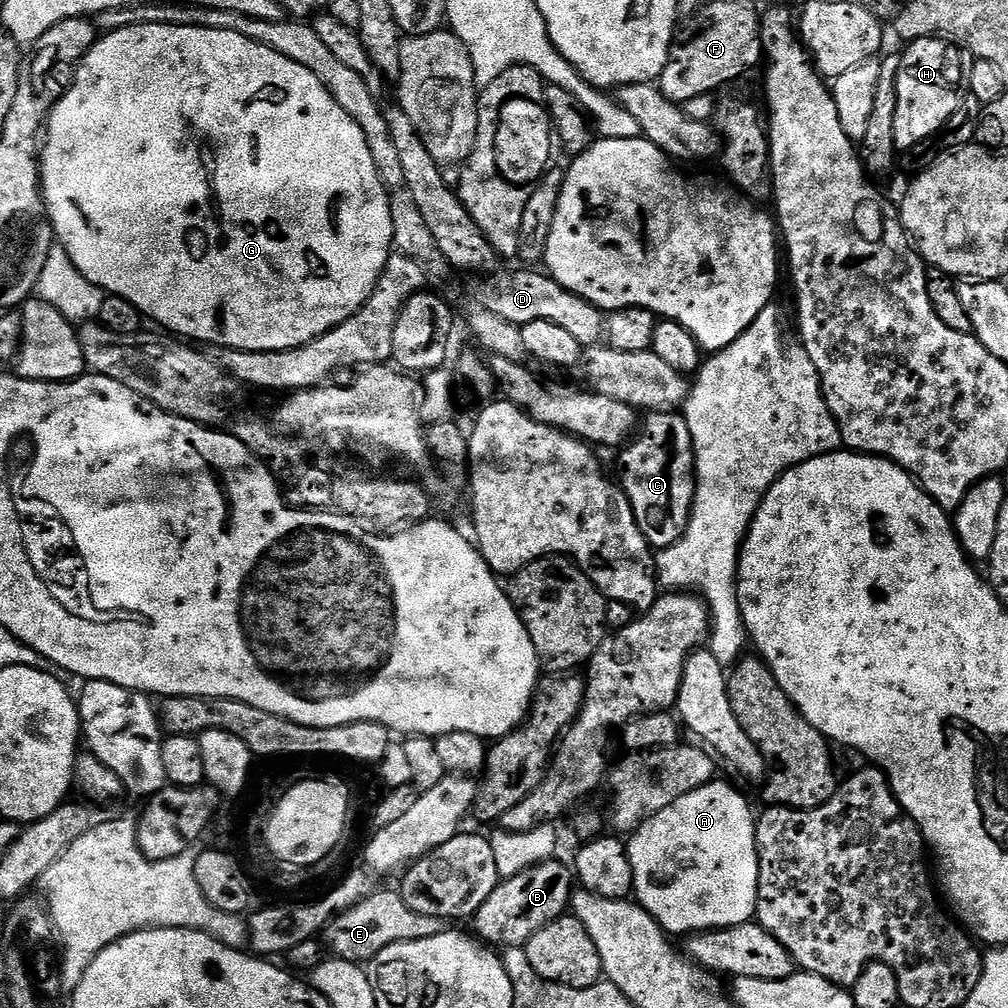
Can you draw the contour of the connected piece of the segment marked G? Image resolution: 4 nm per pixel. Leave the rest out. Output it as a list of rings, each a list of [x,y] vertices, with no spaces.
[[[152,24],[134,25],[129,28],[109,31],[101,35],[91,50],[80,59],[76,67],[76,77],[72,85],[66,90],[66,94],[53,106],[48,116],[46,125],[46,139],[42,144],[42,151],[38,157],[40,165],[40,190],[44,194],[44,211],[48,213],[48,221],[52,223],[55,239],[65,248],[71,262],[77,267],[82,277],[88,279],[96,287],[100,287],[105,294],[126,298],[145,317],[157,320],[164,328],[169,328],[169,333],[177,337],[189,336],[192,340],[201,340],[207,346],[219,346],[222,348],[237,348],[238,350],[286,350],[297,348],[322,334],[326,334],[334,326],[338,326],[343,320],[349,320],[365,302],[372,297],[377,282],[380,280],[382,270],[386,266],[389,256],[393,255],[392,223],[390,222],[390,202],[388,192],[380,181],[378,170],[374,166],[374,158],[370,158],[370,146],[366,146],[366,134],[362,134],[362,126],[334,102],[330,90],[318,82],[318,77],[310,74],[306,66],[298,66],[298,62],[290,62],[278,50],[272,50],[260,42],[252,41],[242,34],[233,31],[195,28],[194,26]]]

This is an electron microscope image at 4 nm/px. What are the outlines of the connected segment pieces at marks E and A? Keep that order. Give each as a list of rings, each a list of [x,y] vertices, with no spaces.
[[[377,890],[352,908],[333,916],[322,933],[322,940],[333,957],[363,965],[373,960],[382,950],[386,950],[386,946],[414,942],[422,938],[434,938],[445,931],[445,928],[445,921],[430,918],[430,914],[417,914],[416,911],[410,910],[410,906],[406,906],[399,891]]]
[[[713,782],[678,798],[678,802],[670,802],[666,810],[658,810],[649,820],[644,821],[635,832],[631,833],[626,847],[630,866],[632,867],[632,887],[634,889],[635,899],[640,907],[645,908],[650,915],[657,920],[669,934],[675,932],[684,932],[691,934],[694,932],[711,932],[714,928],[729,928],[739,924],[747,924],[755,917],[756,899],[758,898],[758,854],[756,853],[756,822],[757,817],[752,816],[752,808],[748,805],[748,800],[736,788],[731,788],[728,784]]]

